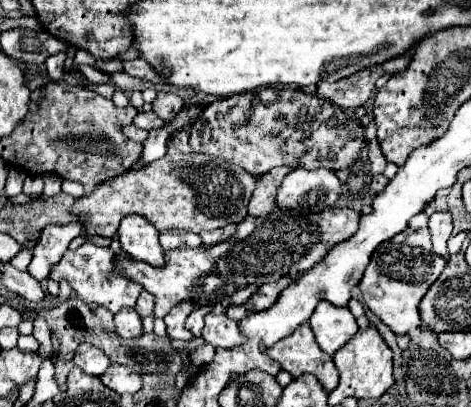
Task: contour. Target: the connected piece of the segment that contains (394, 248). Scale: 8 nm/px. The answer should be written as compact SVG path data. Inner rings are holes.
M405 229L373 251L373 257L361 279L363 301L381 321L385 321L385 325L393 329L393 333L413 335L421 327L419 303L429 291L429 285L433 285L433 281L439 277L441 267L445 267L445 259L433 253L429 229Z

